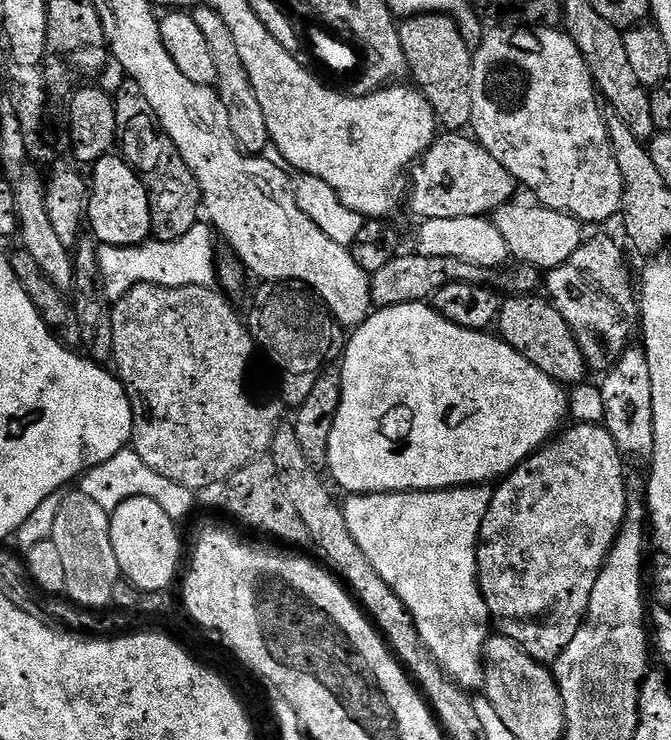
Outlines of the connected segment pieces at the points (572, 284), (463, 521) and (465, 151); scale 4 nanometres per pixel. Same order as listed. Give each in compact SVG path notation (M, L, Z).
M608 236L585 239L562 266L547 273L546 288L547 284L550 303L566 318L589 369L614 367L640 326L638 288L623 250Z
M469 484L466 488L443 488L437 492L371 492L365 496L352 494L347 497L348 501L343 501L342 504L346 526L350 526L350 534L354 534L354 542L358 542L358 546L362 546L362 554L366 554L366 558L370 558L370 566L374 566L374 570L378 570L382 582L386 582L386 586L390 586L390 590L394 590L394 594L398 594L398 598L402 600L406 610L410 610L422 642L428 647L433 658L442 666L442 670L459 688L465 690L473 690L472 688L480 690L484 687L484 644L490 635L490 617L478 582L476 551L480 545L482 518L486 518L486 510L490 510L492 494L491 487Z
M445 131L443 134L437 135L429 146L427 152L416 161L414 167L411 169L410 176L412 175L412 197L407 197L406 208L413 212L414 215L420 216L421 221L433 220L434 218L474 218L475 216L487 217L489 214L496 212L503 206L503 204L513 203L514 197L512 196L518 191L518 185L514 177L510 174L510 170L506 170L502 166L502 162L498 162L498 158L494 158L494 154L490 154L490 150L486 150L481 146L480 141L473 138L471 135L461 134L460 132Z

